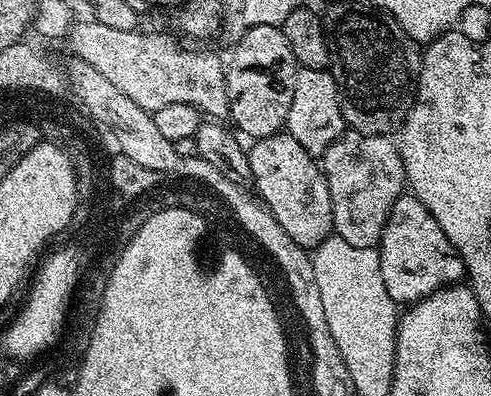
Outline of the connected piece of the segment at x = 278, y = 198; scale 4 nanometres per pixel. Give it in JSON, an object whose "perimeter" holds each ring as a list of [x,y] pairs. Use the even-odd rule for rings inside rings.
{"perimeter":[[[287,133],[268,135],[251,145],[247,148],[251,182],[260,190],[256,190],[259,198],[298,245],[307,249],[319,247],[334,231],[330,189],[321,164]]]}

